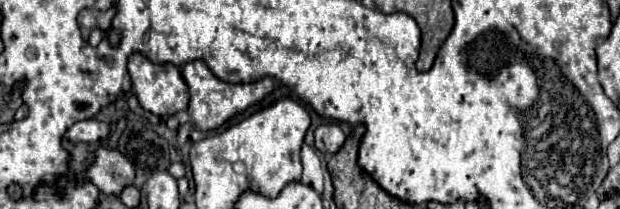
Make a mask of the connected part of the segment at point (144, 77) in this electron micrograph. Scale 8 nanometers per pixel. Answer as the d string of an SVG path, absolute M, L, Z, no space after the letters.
M135 53L129 57L129 75L133 81L133 91L145 111L151 111L157 117L171 117L183 109L187 109L189 93L187 85L181 77L181 69L175 65L157 65L151 63L147 57Z

